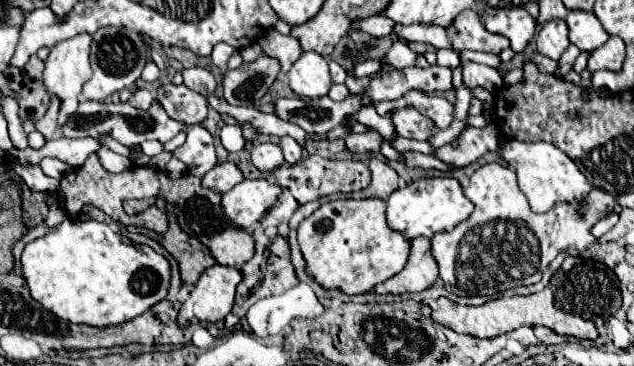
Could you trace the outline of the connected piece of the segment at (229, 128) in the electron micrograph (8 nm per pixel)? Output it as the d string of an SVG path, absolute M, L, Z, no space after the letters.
M225 125L221 129L221 143L227 151L241 151L243 149L243 133L239 125Z

